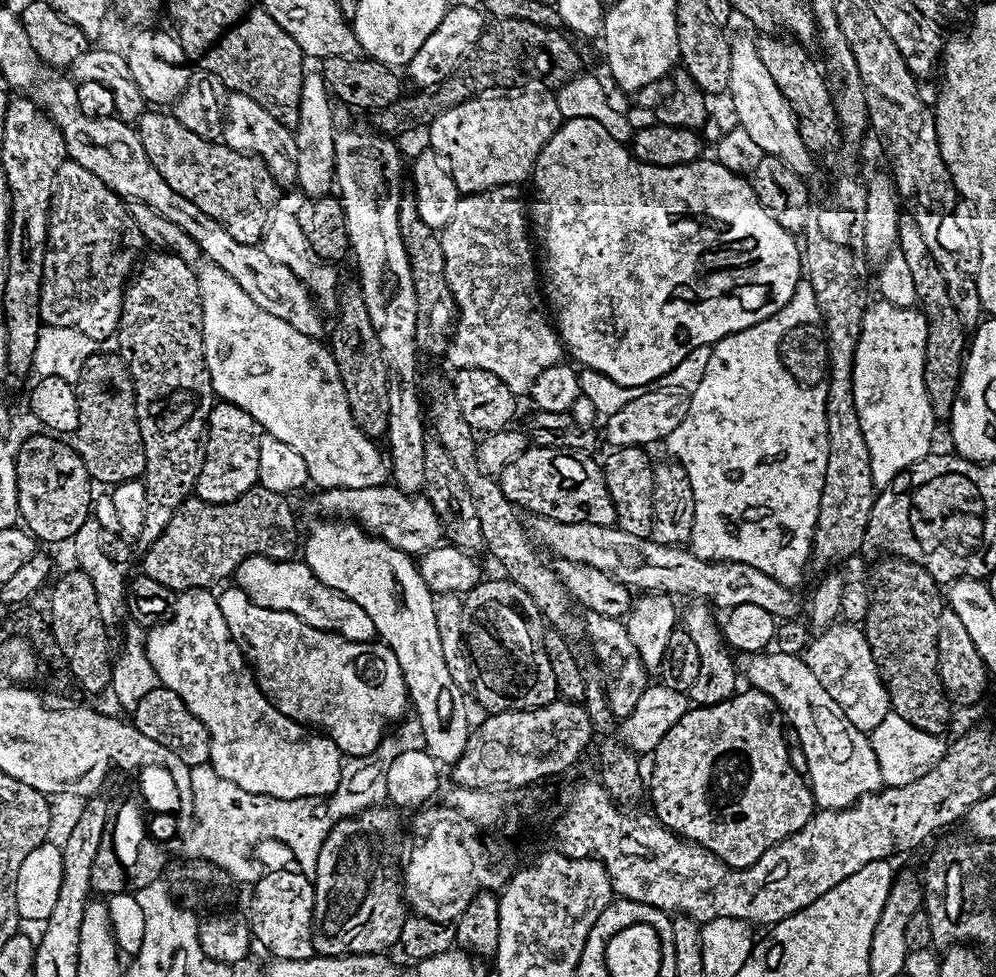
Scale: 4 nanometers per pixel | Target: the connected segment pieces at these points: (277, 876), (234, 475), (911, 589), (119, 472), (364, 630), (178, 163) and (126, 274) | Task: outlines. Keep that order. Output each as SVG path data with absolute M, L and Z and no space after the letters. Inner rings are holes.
M295 867L274 869L264 873L264 877L254 884L256 893L252 896L252 914L250 913L251 935L255 943L261 944L278 960L305 960L314 955L312 947L312 919L314 918L315 883L306 874Z
M216 402L208 415L206 435L202 440L200 473L196 479L195 495L211 504L234 502L246 490L258 484L258 446L260 437L265 435L263 426L246 410L233 404Z
M877 560L870 579L868 617L862 627L888 691L891 711L918 730L943 733L954 708L942 686L938 666L938 622L946 607L941 585L925 568L909 560Z
M97 350L82 366L80 376L74 381L78 404L78 426L74 433L74 447L82 458L89 476L97 485L115 486L127 480L140 480L146 466L146 450L142 446L142 434L138 430L136 391L132 385L132 372L128 363L115 351Z
M247 556L236 567L234 584L258 606L289 612L318 630L337 632L347 640L377 639L376 627L374 622L370 622L370 614L366 614L366 610L362 610L358 602L318 582L314 570L310 570L310 566L304 563L303 559L271 560L265 556Z
M146 110L137 120L136 129L146 156L172 190L214 218L238 242L254 245L261 241L266 223L262 212L276 206L282 191L261 159L230 150L221 141L199 138L164 110Z
M65 159L60 169L56 171L56 186L52 197L52 207L50 209L50 219L48 221L48 249L44 259L44 277L42 278L42 294L40 295L40 318L44 324L50 326L70 326L74 330L82 330L86 338L94 338L98 342L104 342L104 339L115 337L116 329L120 326L120 315L122 314L122 302L124 301L125 287L141 259L142 251L145 247L142 234L138 226L134 226L134 218L128 213L128 204L121 197L117 196L107 188L106 183L101 178L80 166L78 162Z

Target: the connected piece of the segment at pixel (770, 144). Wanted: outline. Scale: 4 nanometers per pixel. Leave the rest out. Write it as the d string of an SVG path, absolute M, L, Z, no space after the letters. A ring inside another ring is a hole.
M742 36L738 39L735 37L731 41L730 74L732 75L730 97L732 96L732 108L740 119L737 120L739 127L747 128L750 138L754 138L754 142L758 142L758 146L766 154L777 156L800 176L811 177L813 153L809 152L802 142L800 127L796 125L796 116L786 102L782 90L778 90L770 70L766 69L765 63L758 55L756 40L753 37ZM760 104L768 104L764 108L765 114L768 115L765 120L759 120ZM775 112L780 115L781 121L772 117Z

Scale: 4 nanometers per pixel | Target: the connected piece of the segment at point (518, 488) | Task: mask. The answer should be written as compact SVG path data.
M529 446L500 471L498 479L502 494L506 494L506 498L515 504L517 509L525 513L532 512L533 517L544 517L560 523L594 523L606 527L615 525L614 502L610 498L610 490L606 490L601 461L592 456L583 456L582 453L580 450Z

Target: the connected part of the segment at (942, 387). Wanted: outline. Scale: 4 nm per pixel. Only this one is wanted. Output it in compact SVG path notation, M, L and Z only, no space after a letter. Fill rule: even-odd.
M911 211L900 213L898 222L898 249L910 266L914 286L917 290L918 304L926 318L928 338L926 340L926 362L924 363L924 381L926 392L930 398L930 406L934 410L937 421L944 422L951 417L952 407L960 389L960 379L964 373L964 357L970 343L962 318L950 298L950 290L946 286L944 271L936 264L932 253L933 248L926 244L918 222L912 217Z

